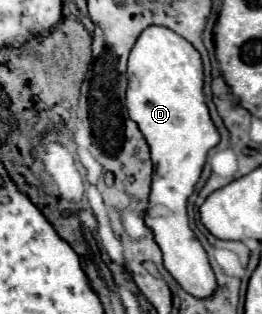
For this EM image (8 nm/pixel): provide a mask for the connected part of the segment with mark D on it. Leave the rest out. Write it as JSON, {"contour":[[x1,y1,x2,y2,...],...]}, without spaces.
{"contour":[[148,26,136,40,128,58,126,104,130,118,142,130,154,162,152,192,146,210,146,226,154,232,164,254,164,266,172,278,194,298,210,298,216,278,202,244,188,224,186,202,194,192,208,150,220,142,202,94,202,58,198,50,164,26]]}

